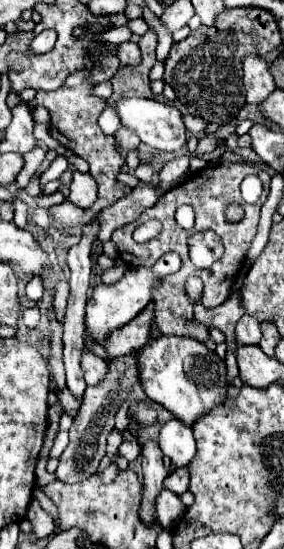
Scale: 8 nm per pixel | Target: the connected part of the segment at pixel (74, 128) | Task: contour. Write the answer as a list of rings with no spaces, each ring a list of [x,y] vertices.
[[[87,70],[81,72],[73,72],[71,76],[67,76],[63,88],[53,90],[53,92],[37,92],[35,100],[31,100],[33,106],[45,106],[51,112],[51,134],[55,140],[59,140],[61,146],[73,150],[77,156],[81,156],[85,162],[89,162],[89,174],[95,178],[95,182],[99,184],[99,198],[97,202],[87,208],[81,210],[77,206],[55,206],[53,208],[53,218],[59,226],[79,226],[79,224],[87,224],[99,210],[103,210],[105,206],[115,204],[119,198],[131,194],[129,186],[123,186],[115,180],[115,176],[119,174],[121,166],[125,164],[125,156],[115,148],[115,136],[105,136],[101,132],[101,128],[97,126],[97,118],[99,114],[109,106],[111,100],[99,98],[93,94],[93,82],[87,74]]]

